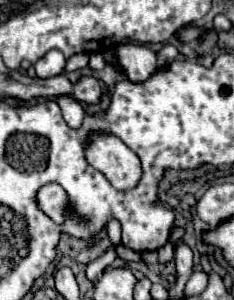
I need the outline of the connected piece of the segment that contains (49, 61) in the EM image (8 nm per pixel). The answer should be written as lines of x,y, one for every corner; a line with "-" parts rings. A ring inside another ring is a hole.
51,49
45,57
41,57
35,63
37,77
55,77
55,75
61,75
65,71
65,63
67,63
65,55
61,51

